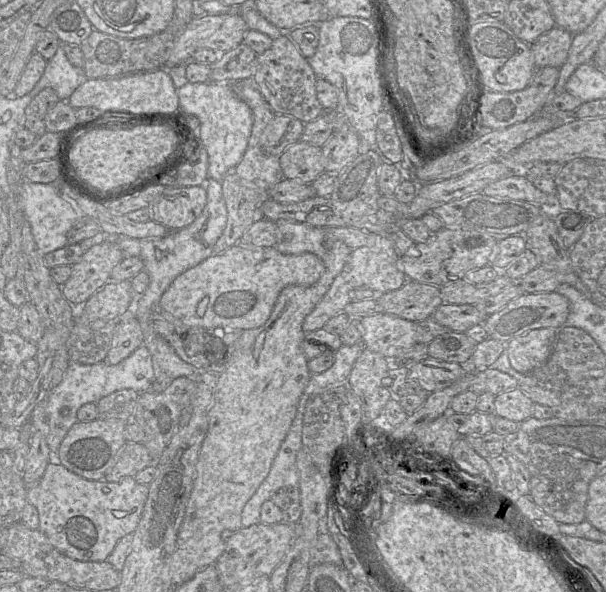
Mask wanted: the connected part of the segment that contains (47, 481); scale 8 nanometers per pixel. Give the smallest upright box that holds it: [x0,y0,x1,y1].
[27,459,149,561]

